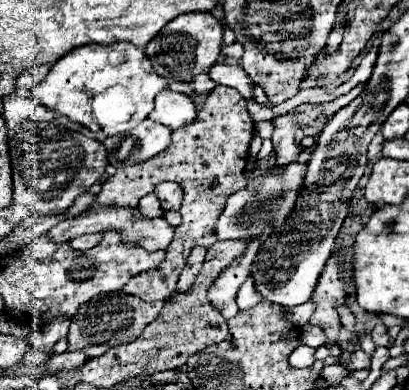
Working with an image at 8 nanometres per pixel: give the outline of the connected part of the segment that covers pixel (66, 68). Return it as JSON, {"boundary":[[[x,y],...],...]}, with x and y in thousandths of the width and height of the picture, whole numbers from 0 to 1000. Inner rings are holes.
{"boundary":[[[325,110],[281,115],[203,115],[144,151],[115,197],[71,233],[115,279],[208,321],[247,362],[262,346],[306,341],[340,321],[374,285],[374,254],[408,223],[408,203],[389,197],[350,126]]]}

